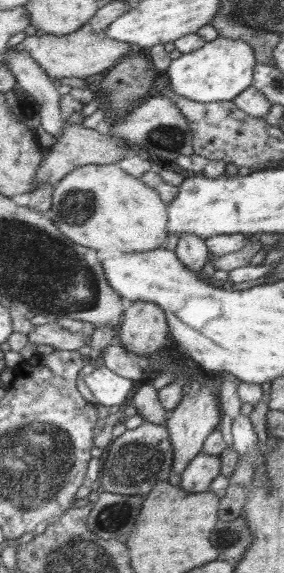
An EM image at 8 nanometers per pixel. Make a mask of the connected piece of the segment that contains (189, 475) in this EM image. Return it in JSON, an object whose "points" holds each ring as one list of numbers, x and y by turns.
{"points":[[199,452,176,479,176,484,185,491,201,493,209,488,212,479,219,474,221,474,221,458]]}

